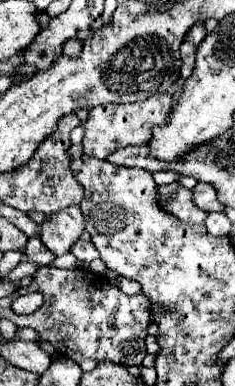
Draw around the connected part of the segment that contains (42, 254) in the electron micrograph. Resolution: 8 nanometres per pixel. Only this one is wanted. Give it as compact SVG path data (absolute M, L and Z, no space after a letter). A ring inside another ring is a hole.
M30 237L26 245L26 259L34 265L50 265L56 255L40 241L40 237Z

